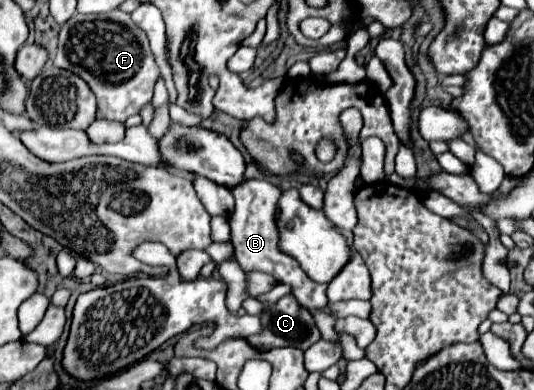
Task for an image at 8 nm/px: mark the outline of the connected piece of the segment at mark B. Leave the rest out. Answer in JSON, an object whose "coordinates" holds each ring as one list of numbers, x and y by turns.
{"coordinates":[[245,179,239,187,233,187,231,193,235,197,235,211,229,219,229,225,233,231,235,257,241,263,241,267,245,271,269,273,277,283,289,285,299,305,303,305,309,311,325,307,329,303,327,285,311,281,295,259,279,251,279,231,277,231,275,215,277,215,277,201,279,201,281,189,269,183,267,179]]}

